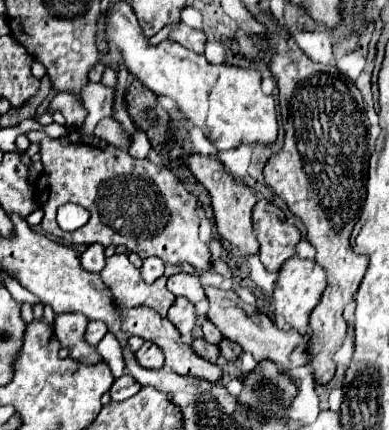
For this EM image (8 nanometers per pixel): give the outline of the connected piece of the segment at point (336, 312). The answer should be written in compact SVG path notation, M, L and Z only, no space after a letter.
M257 17L269 29L269 41L277 41L277 57L265 57L245 33L237 33L241 53L263 59L277 77L281 91L281 117L285 129L283 151L273 155L265 165L267 185L287 203L287 207L305 223L307 241L315 247L315 261L327 273L327 289L311 313L309 329L309 365L319 385L327 385L335 375L333 353L345 339L343 309L353 301L355 291L367 271L369 259L353 253L349 235L359 221L365 205L365 185L369 167L369 121L367 103L359 89L341 75L333 65L313 63L295 43L287 29L281 29L271 17Z

